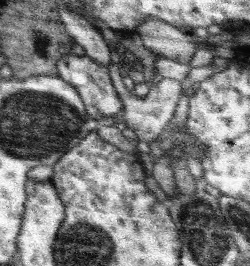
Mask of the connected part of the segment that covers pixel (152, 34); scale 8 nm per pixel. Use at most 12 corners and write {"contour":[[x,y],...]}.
{"contour":[[159,18],[135,32],[145,48],[181,64],[196,52],[190,35]]}

